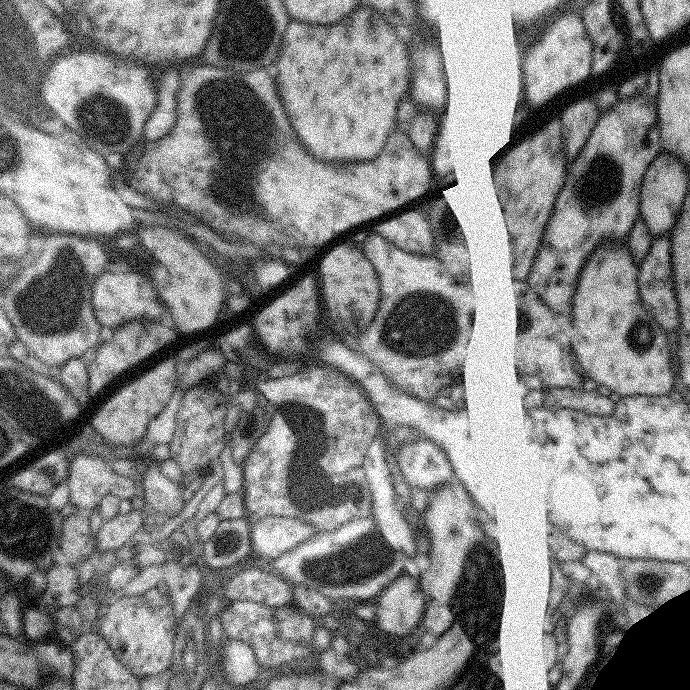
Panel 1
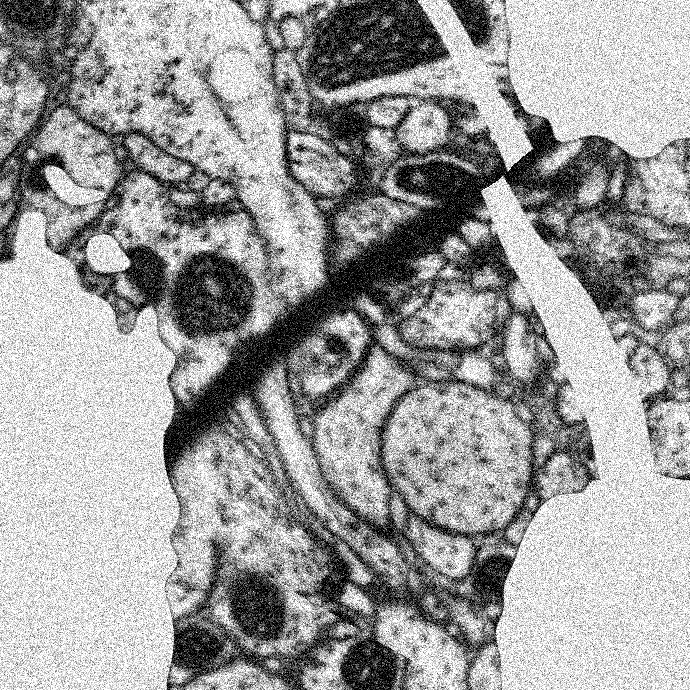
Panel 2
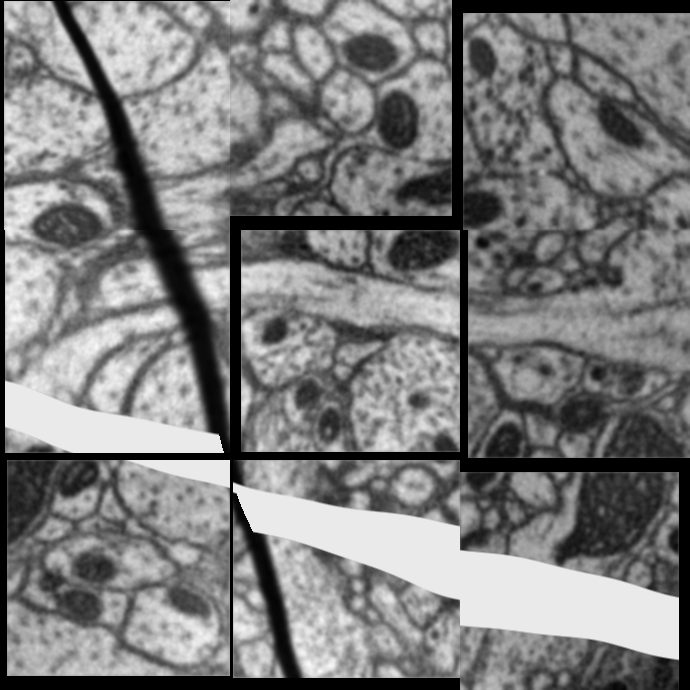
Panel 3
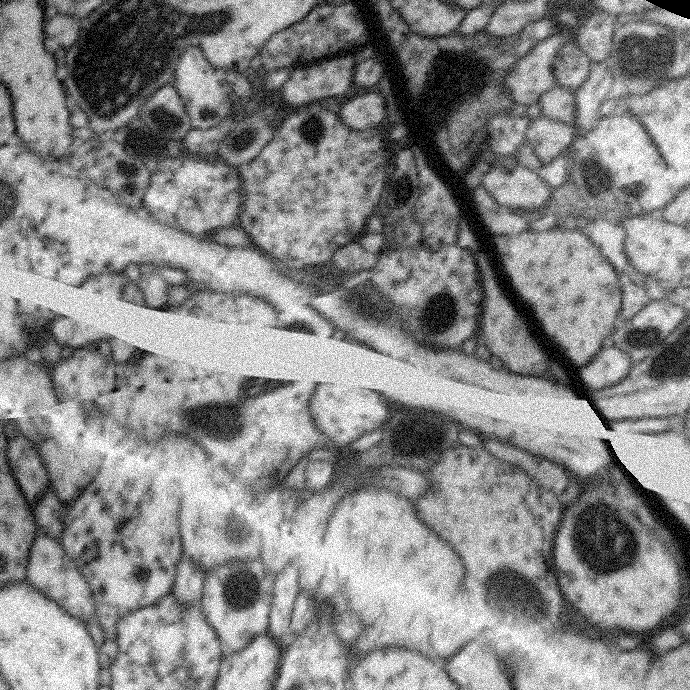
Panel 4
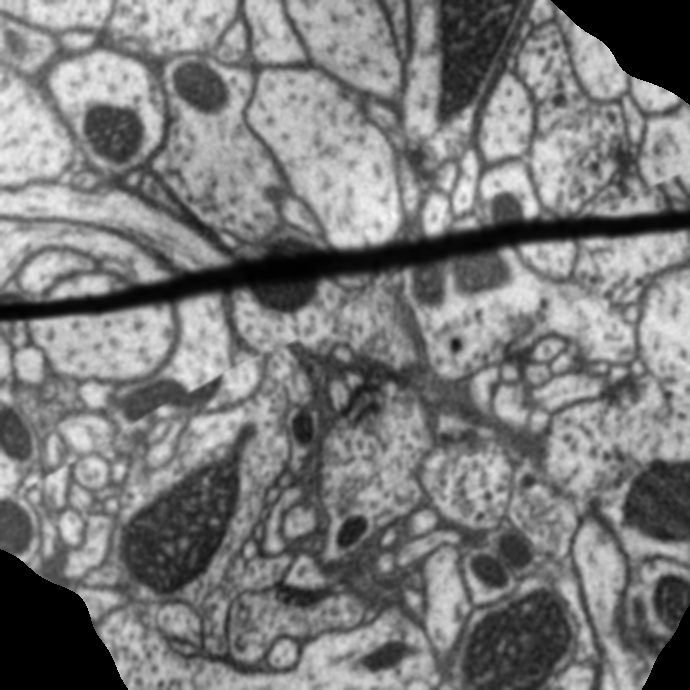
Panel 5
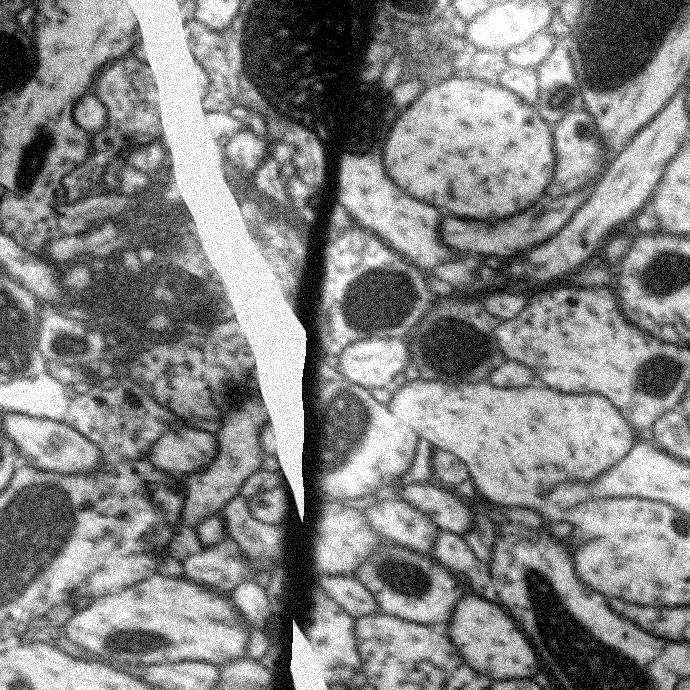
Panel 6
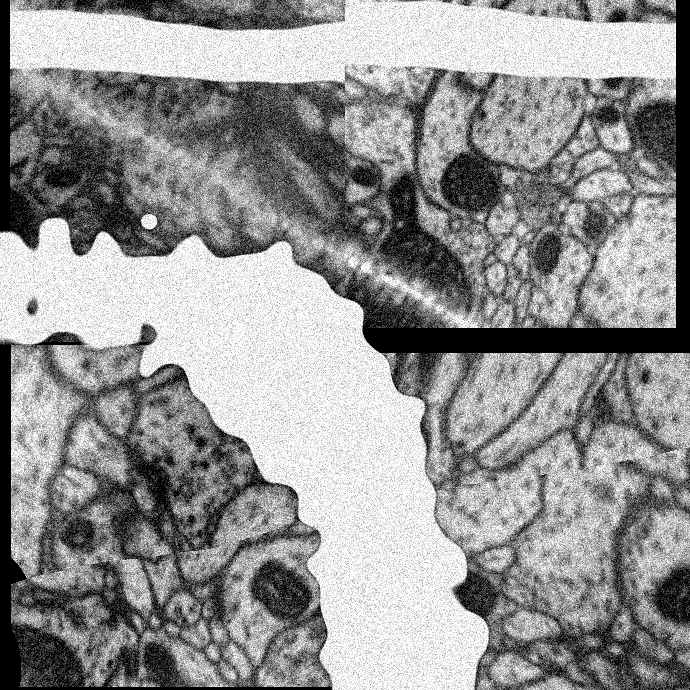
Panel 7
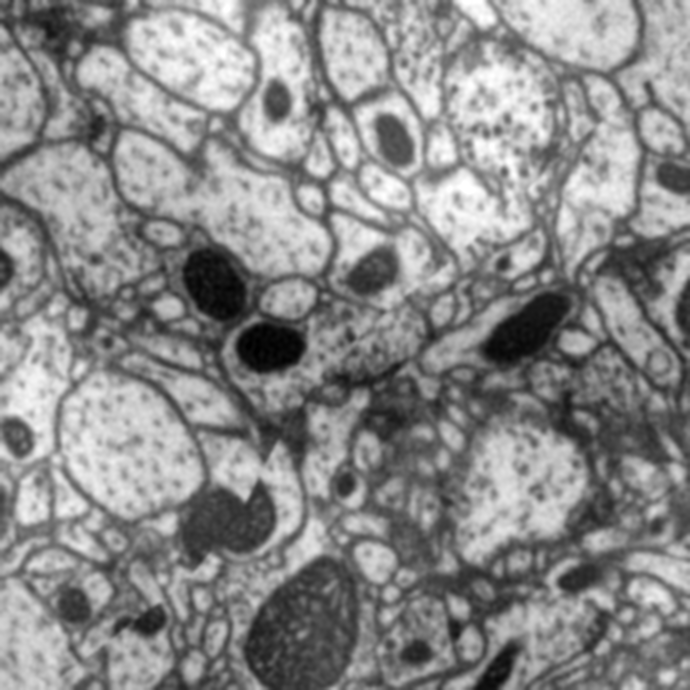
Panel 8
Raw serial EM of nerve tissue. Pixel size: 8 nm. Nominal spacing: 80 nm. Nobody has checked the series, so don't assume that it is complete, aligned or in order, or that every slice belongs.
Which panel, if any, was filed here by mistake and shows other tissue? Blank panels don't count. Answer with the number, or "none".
none

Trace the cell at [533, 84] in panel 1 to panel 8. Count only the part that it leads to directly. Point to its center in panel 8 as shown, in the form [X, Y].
[355, 63]

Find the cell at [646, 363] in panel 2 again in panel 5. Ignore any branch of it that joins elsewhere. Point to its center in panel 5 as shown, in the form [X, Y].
[90, 472]

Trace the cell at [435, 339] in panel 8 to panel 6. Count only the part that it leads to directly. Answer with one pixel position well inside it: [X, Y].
[207, 489]

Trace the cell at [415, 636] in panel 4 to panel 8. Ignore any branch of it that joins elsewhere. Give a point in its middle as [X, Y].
[252, 215]

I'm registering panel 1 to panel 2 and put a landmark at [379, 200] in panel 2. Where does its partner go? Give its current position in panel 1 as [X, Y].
[360, 461]

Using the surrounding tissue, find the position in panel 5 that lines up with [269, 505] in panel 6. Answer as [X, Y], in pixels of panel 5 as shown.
[542, 348]

